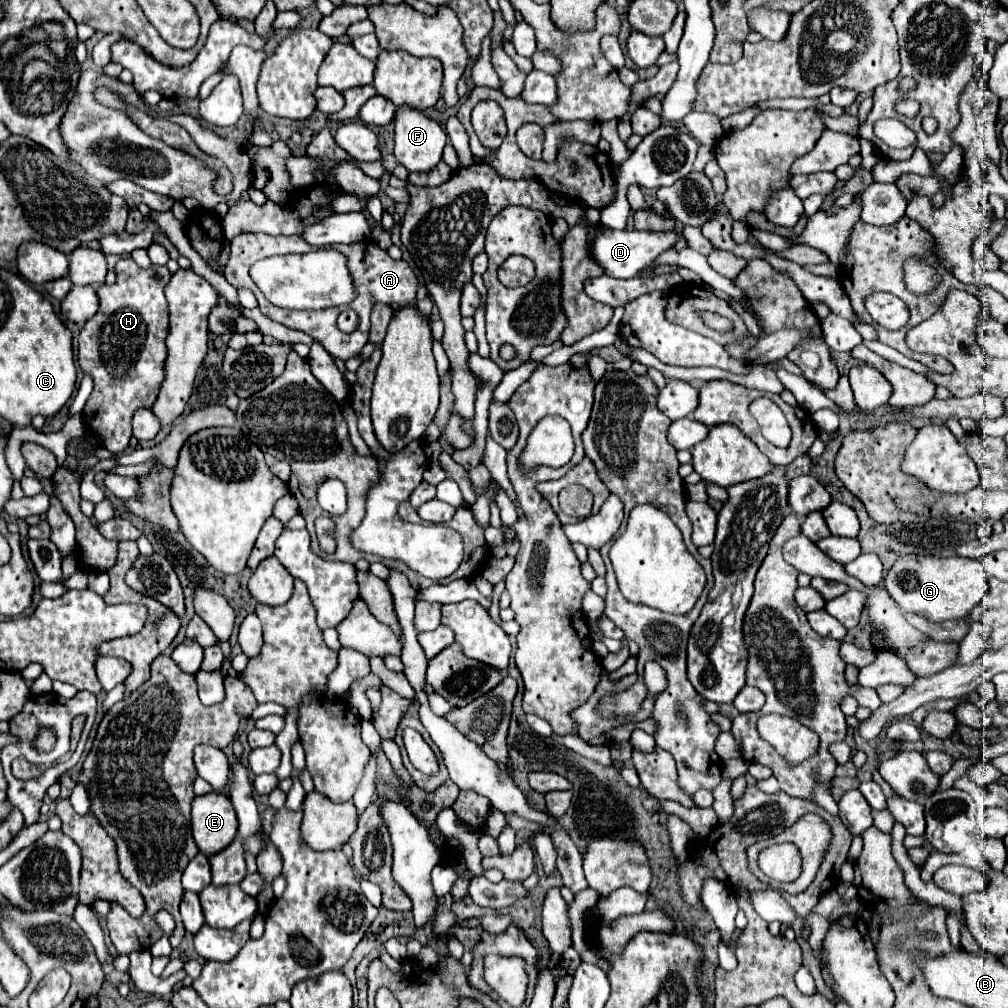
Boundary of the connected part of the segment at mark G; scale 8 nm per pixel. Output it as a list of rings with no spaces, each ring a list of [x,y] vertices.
[[[923,554],[901,556],[897,564],[889,568],[883,578],[883,584],[891,598],[905,610],[919,614],[931,622],[943,620],[961,620],[971,614],[975,604],[987,594],[987,578],[979,560],[973,558],[937,558]]]

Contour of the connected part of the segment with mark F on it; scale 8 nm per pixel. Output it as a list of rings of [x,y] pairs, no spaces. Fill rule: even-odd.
[[[399,106],[395,114],[395,158],[409,170],[431,170],[439,160],[447,134],[421,110]]]

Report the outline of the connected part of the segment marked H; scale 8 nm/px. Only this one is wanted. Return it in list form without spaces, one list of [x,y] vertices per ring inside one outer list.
[[[131,256],[115,264],[115,284],[97,290],[99,310],[85,322],[79,334],[79,366],[93,376],[93,392],[83,408],[85,432],[99,438],[111,454],[129,448],[131,418],[139,408],[153,406],[163,382],[163,362],[167,358],[167,300],[163,294],[171,278],[167,266],[139,268]]]

